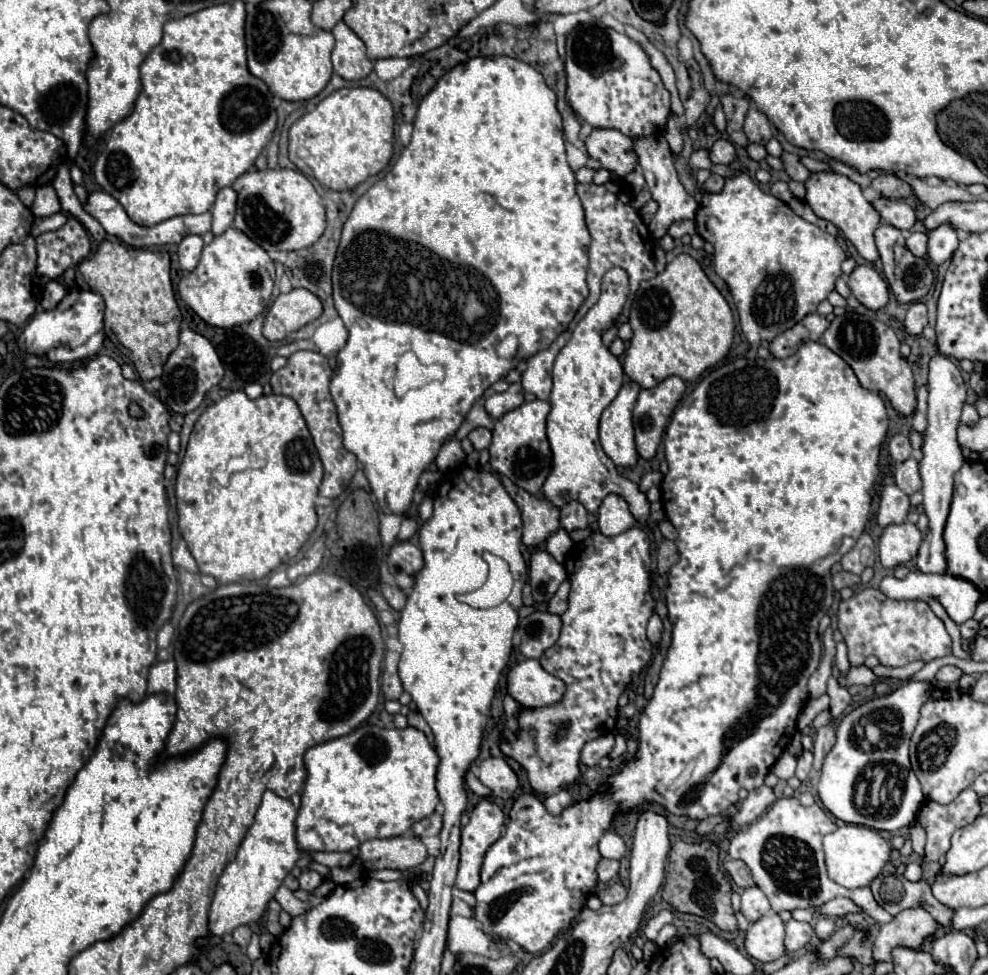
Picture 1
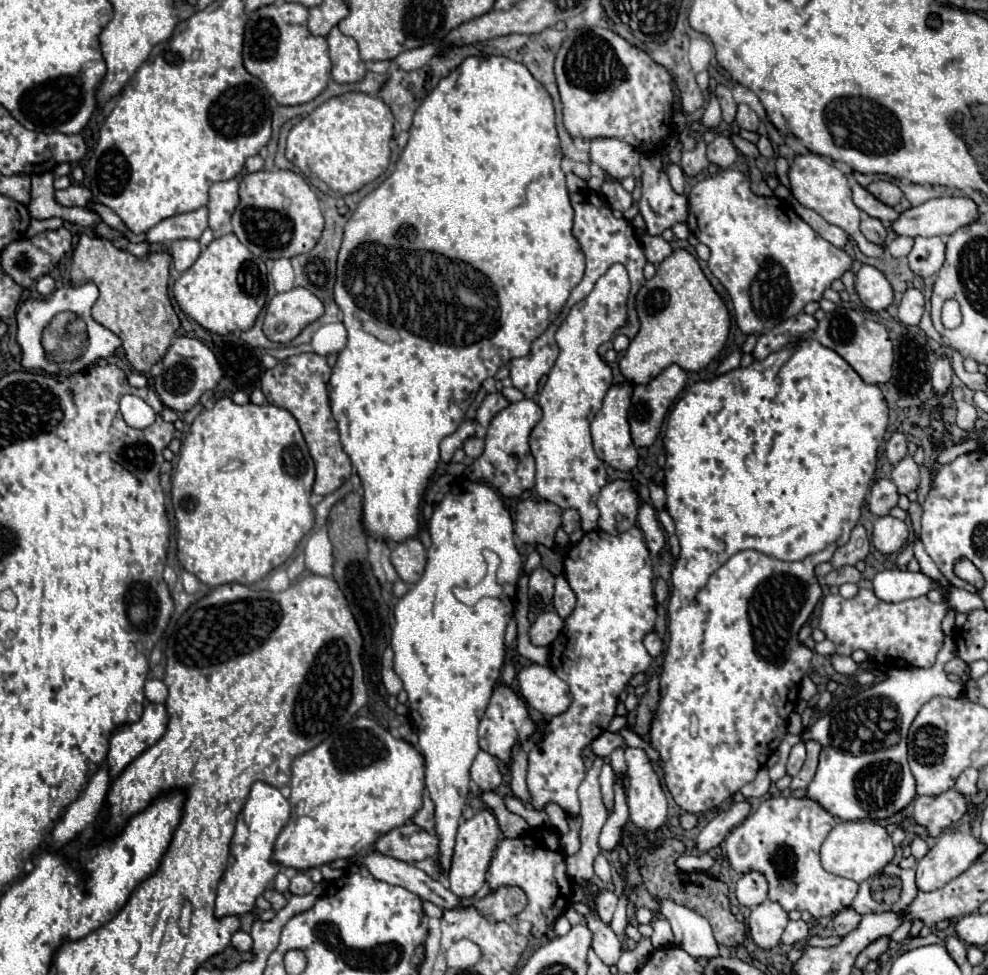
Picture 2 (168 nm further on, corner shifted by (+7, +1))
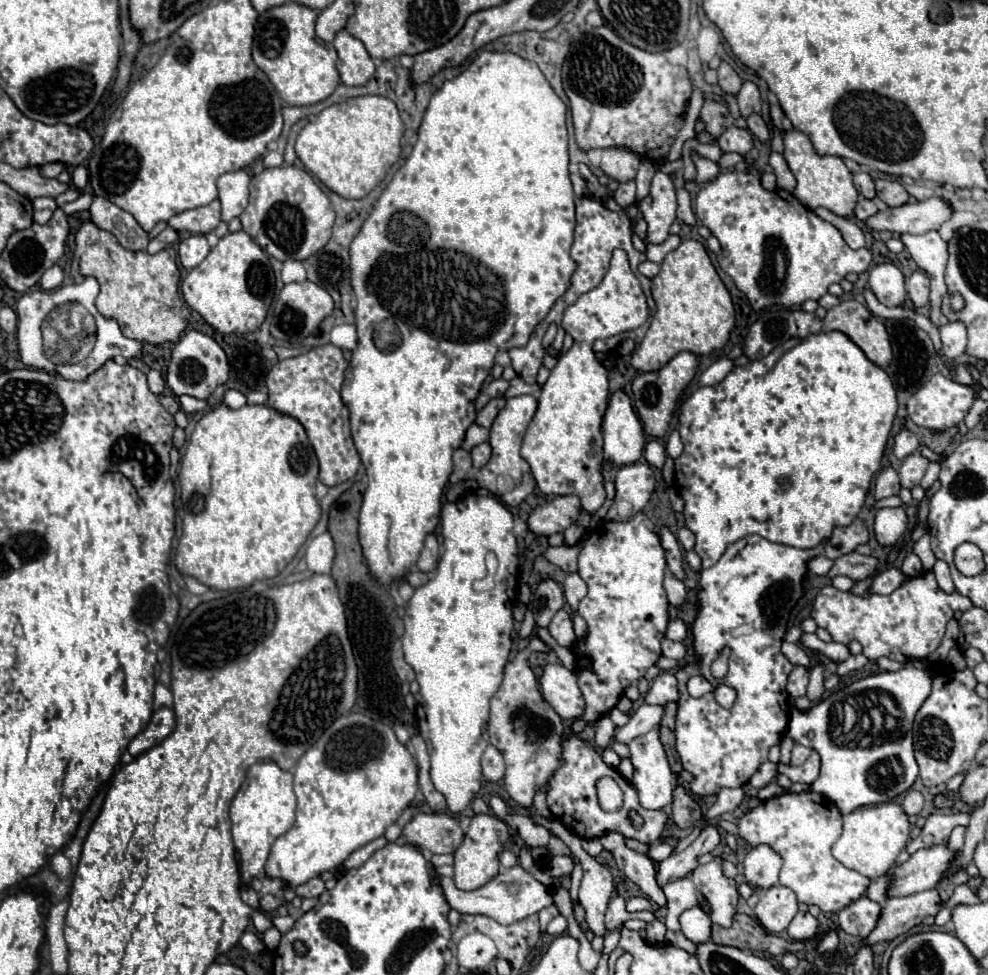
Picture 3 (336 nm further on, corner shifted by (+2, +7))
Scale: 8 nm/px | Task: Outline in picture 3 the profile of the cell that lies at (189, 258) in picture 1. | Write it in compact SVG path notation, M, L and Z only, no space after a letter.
M203 234L185 236L179 242L179 260L181 260L185 270L191 270L197 264L201 264L207 254L209 254L209 244L207 244L207 238Z

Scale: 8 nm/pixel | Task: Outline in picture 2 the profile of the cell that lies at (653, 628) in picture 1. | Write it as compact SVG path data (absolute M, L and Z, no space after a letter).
M648 632L644 636L644 646L650 652L650 656L658 656L660 650L662 650L662 640L660 640L660 636L656 632Z

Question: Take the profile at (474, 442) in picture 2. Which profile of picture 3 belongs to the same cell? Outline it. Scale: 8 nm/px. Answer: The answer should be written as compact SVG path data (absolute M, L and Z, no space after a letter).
M485 442L485 444L475 446L475 448L471 450L471 456L473 456L473 468L475 468L475 470L481 470L481 468L489 462L489 456L491 456L489 444Z

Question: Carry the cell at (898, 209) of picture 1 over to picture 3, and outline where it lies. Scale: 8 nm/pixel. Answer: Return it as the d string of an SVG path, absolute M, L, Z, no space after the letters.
M855 172L855 174L853 174L853 182L855 182L855 188L857 188L865 198L875 198L873 178L871 178L867 172Z

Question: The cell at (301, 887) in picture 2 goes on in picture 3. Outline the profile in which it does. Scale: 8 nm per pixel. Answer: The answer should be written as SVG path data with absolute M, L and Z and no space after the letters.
M311 878L309 882L297 886L297 888L295 888L295 894L297 894L299 898L317 898L323 890L325 890L323 880L321 880L321 878Z

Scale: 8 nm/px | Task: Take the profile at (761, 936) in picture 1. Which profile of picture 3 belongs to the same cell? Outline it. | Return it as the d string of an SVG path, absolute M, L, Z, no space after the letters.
M781 884L767 888L755 906L755 914L769 932L783 932L797 914L795 892Z

